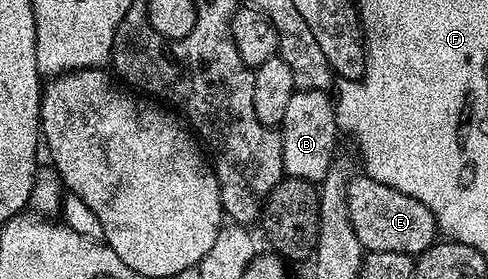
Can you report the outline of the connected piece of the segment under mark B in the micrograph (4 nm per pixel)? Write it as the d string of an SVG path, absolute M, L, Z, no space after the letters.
M298 89L286 105L280 132L283 137L283 167L289 178L320 183L332 167L332 161L336 157L334 143L338 120L335 104L329 97L325 91Z

